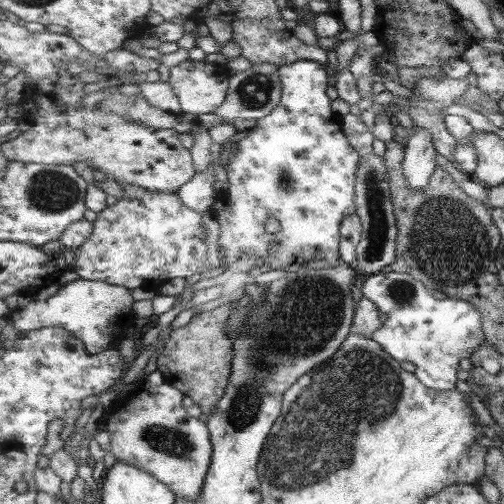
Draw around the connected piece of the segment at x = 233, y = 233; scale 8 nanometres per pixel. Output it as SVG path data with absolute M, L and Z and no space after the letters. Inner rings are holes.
M298 60L281 66L281 104L269 116L256 121L247 136L236 142L236 152L226 167L229 187L227 191L219 191L217 204L212 209L220 225L218 244L225 252L224 270L245 254L266 259L269 263L260 263L261 269L273 270L291 270L311 260L323 260L328 267L342 259L341 224L357 213L355 197L362 156L351 146L343 130L343 118L337 118L331 108L333 98L327 96L327 91L333 89L334 76L329 69L329 64L314 60ZM269 218L277 220L282 227L275 234L267 234L265 230Z

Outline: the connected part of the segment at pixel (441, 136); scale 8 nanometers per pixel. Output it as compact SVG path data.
M422 78L418 82L416 88L411 88L412 92L419 95L411 100L413 104L407 112L413 118L413 124L417 127L427 129L435 139L435 146L438 148L438 153L455 165L455 153L458 147L458 140L451 134L445 121L445 115L441 115L441 108L451 106L455 102L455 98L463 97L469 90L470 82L467 79L447 79L441 78Z

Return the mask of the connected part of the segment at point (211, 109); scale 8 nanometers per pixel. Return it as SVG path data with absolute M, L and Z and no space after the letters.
M188 58L186 61L171 67L168 84L179 98L181 110L196 116L198 114L215 113L226 101L230 89L230 77L230 73L224 66Z

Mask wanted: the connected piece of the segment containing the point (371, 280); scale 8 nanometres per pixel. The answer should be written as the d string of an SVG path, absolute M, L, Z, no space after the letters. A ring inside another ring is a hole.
M389 272L385 274L375 274L367 278L362 289L353 286L353 300L355 300L355 311L362 297L373 301L381 312L388 315L387 319L381 324L381 328L369 336L372 340L378 341L383 350L399 362L411 362L417 370L414 373L419 377L423 384L428 388L448 391L457 386L458 374L461 368L461 360L471 359L475 351L481 348L483 343L487 343L486 330L482 312L471 302L461 299L445 297L444 299L435 298L431 294L431 289L427 288L422 281L417 280L411 274L401 272Z

